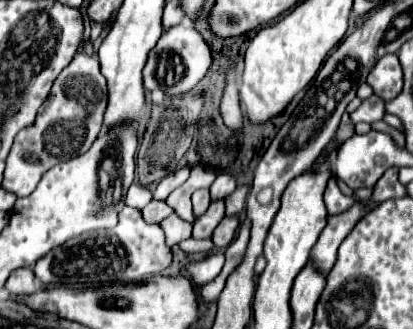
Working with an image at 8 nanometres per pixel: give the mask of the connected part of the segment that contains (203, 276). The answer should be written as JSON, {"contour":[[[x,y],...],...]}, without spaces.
{"contour":[[[213,252],[213,254],[209,254],[205,260],[201,260],[201,262],[187,264],[187,270],[189,270],[189,274],[191,274],[191,280],[193,280],[195,284],[203,286],[203,284],[207,284],[209,280],[213,280],[213,278],[221,272],[223,264],[225,264],[223,252]]]}

